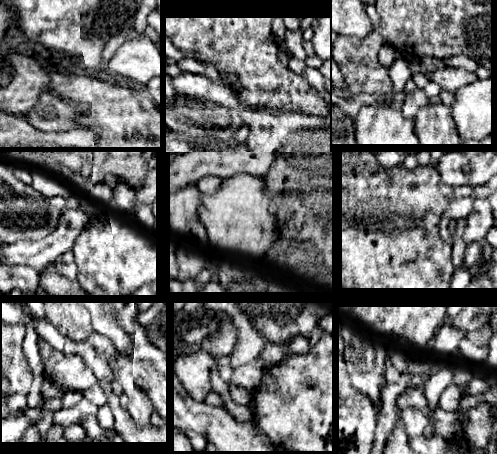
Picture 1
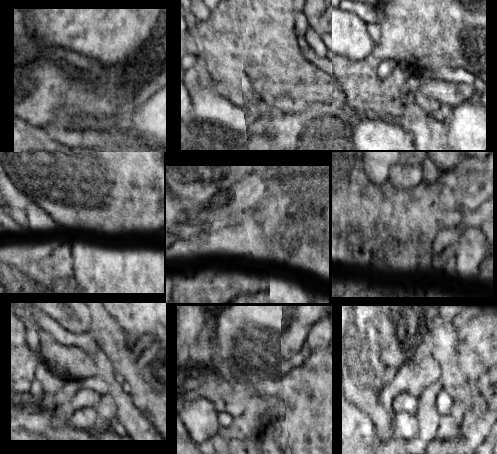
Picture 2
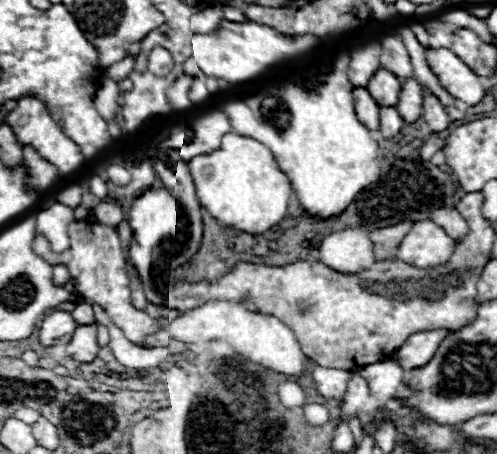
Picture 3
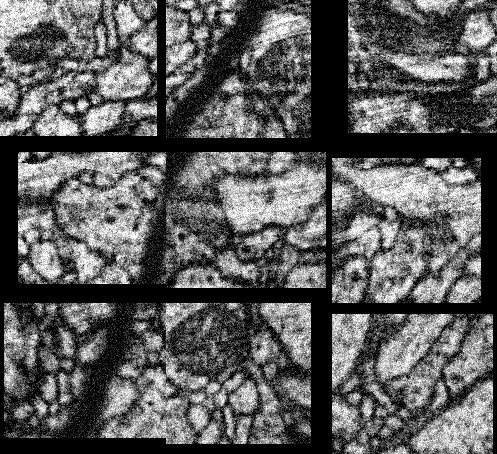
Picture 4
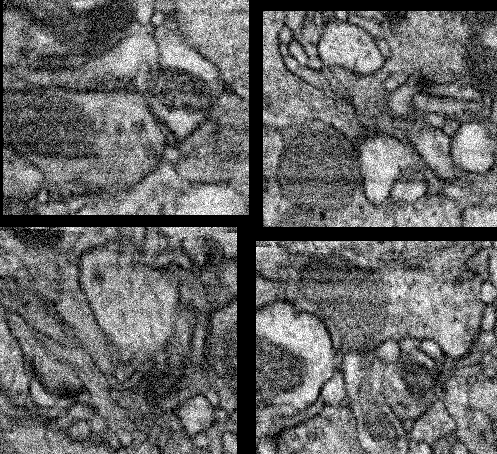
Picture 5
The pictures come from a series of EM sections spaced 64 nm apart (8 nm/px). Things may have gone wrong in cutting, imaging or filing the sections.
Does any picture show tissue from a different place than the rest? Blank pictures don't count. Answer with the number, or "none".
3

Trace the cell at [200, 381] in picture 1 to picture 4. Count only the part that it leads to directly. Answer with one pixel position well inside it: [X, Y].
[246, 400]

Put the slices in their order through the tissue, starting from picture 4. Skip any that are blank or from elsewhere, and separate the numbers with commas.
4, 5, 2, 1

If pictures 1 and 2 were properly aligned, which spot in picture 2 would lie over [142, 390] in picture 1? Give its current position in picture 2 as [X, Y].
[150, 422]

